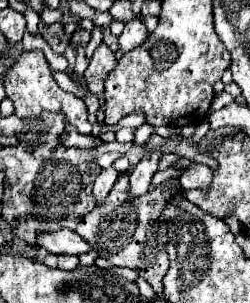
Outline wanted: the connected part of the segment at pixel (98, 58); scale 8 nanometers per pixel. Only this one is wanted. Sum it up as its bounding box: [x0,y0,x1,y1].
[85,45,115,123]

